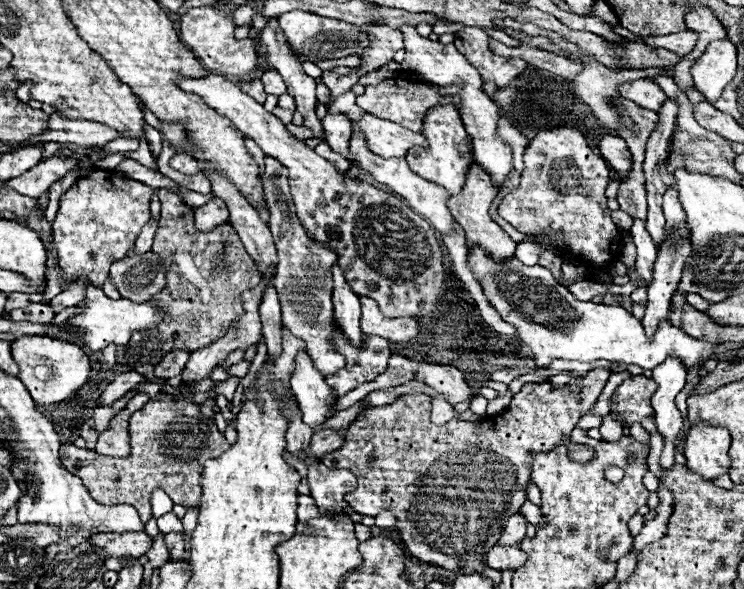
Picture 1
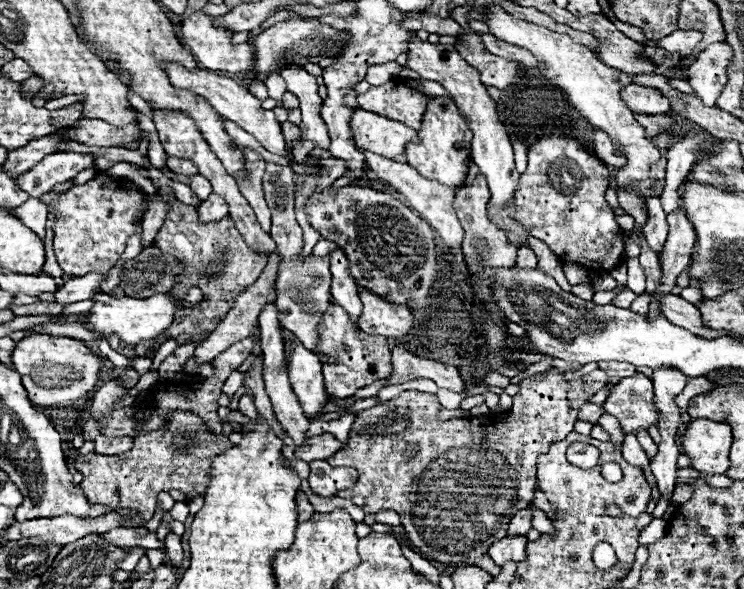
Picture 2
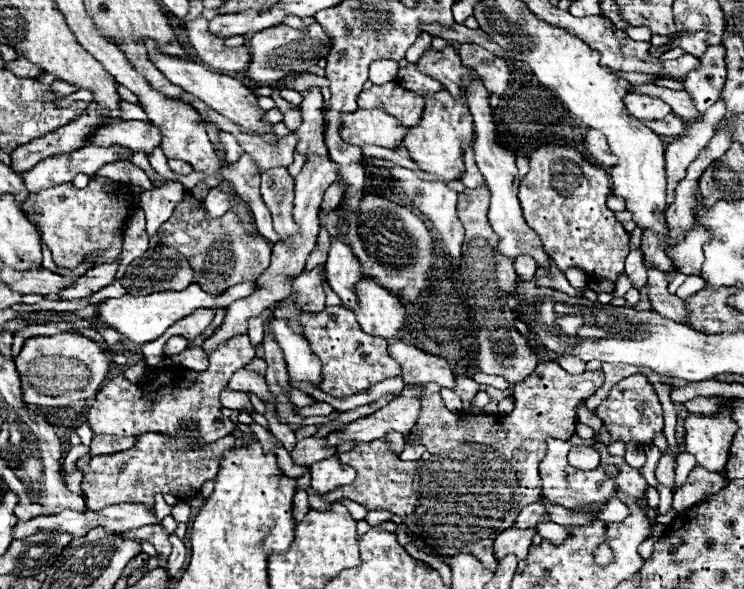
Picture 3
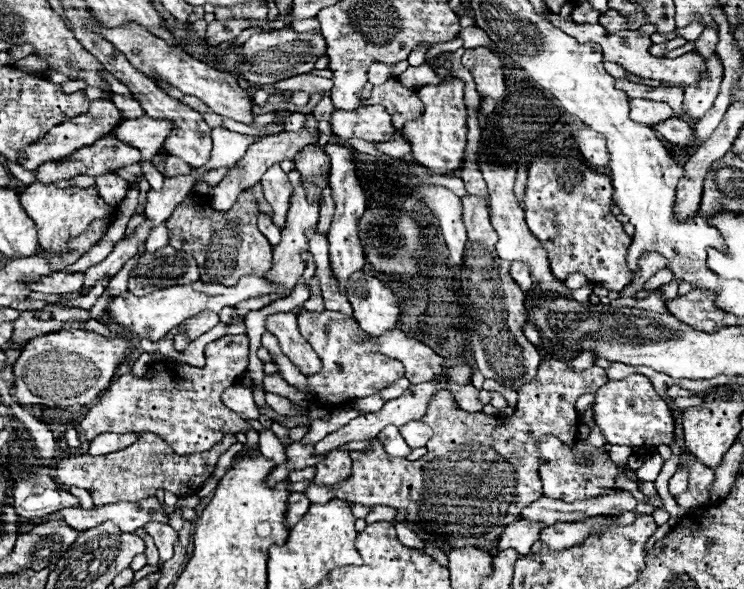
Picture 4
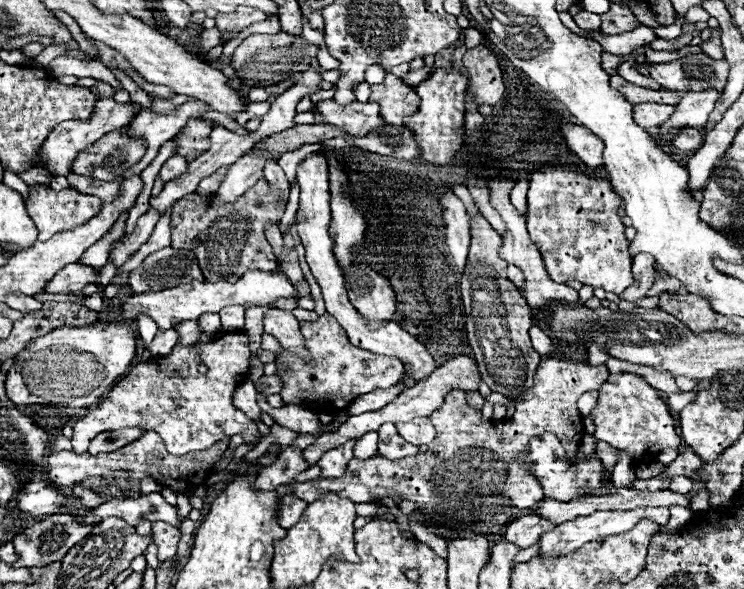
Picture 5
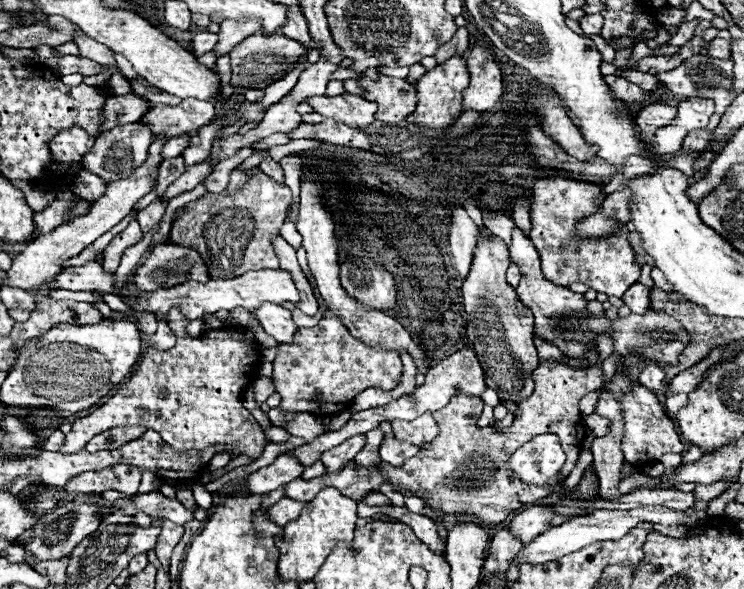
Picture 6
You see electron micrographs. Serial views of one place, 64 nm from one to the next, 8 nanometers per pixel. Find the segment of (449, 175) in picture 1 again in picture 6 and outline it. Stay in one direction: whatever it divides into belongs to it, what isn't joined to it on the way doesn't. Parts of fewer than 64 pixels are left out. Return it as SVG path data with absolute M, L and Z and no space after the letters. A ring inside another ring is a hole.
M452 56L446 62L438 64L436 68L428 70L422 78L418 78L416 82L416 90L418 90L418 106L416 112L410 114L406 120L408 122L416 122L420 126L428 126L428 128L446 128L450 126L460 114L462 114L462 90L470 84L470 72L466 66L466 60L462 56Z

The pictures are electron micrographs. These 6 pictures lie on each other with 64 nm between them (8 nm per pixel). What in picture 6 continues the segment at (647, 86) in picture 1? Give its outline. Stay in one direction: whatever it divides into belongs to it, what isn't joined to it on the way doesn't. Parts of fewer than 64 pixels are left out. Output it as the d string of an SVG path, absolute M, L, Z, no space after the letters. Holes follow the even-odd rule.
M648 104L640 110L636 124L642 132L656 132L660 126L666 126L672 118L676 118L678 110L668 104Z

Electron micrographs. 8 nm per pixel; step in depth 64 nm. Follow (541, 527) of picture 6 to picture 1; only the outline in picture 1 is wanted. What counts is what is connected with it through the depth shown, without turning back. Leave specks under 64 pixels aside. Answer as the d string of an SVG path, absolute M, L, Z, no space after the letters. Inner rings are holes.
M518 542L512 546L496 544L494 548L488 550L486 558L488 558L488 566L494 570L506 570L506 568L516 570L526 562L526 554L520 550Z

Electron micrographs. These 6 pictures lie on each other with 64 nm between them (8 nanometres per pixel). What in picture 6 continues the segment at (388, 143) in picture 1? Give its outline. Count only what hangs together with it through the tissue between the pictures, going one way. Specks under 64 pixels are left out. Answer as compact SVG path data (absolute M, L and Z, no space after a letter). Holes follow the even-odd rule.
M342 92L338 96L312 96L306 98L306 102L324 118L334 118L336 122L344 122L352 128L366 128L372 124L378 108L374 102L362 100L350 92Z

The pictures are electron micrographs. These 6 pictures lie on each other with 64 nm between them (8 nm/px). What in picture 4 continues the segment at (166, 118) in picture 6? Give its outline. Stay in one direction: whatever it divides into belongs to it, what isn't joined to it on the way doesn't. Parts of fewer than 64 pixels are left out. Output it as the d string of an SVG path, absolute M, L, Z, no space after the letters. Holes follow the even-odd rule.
M144 114L134 120L124 120L120 126L116 126L116 130L112 130L112 134L122 142L128 142L130 146L138 148L144 160L148 162L164 146L164 140L172 132L172 126L174 122L154 120L148 118L148 114ZM136 164L136 166L126 166L126 168L118 170L116 174L118 174L120 178L124 178L126 182L138 182L138 178L142 176L142 170L140 170L140 166Z

